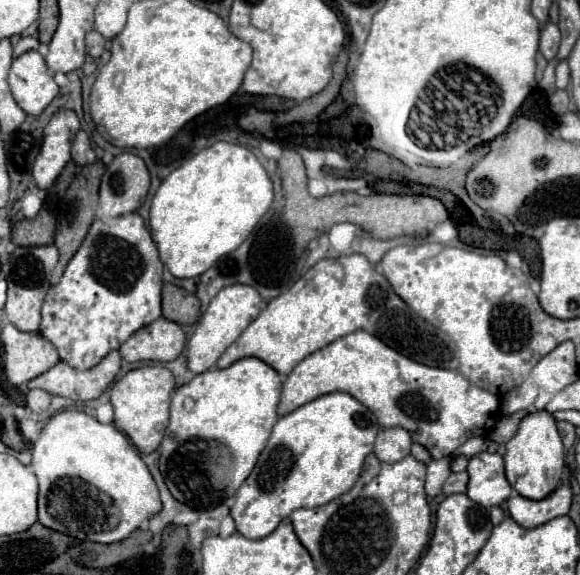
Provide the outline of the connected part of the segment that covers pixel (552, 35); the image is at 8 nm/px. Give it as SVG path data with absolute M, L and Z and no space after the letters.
M548 22L540 34L540 52L544 54L546 60L552 60L556 56L558 44L560 44L560 30L554 22Z

